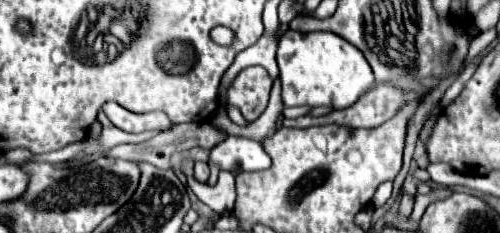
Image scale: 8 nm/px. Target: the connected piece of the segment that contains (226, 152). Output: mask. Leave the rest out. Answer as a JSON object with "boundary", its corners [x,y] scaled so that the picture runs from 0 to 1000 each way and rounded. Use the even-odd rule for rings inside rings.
{"boundary":[[[454,584],[446,609],[438,609],[422,644],[418,687],[438,704],[442,730],[482,721],[490,738],[502,738],[502,730],[530,730],[542,712],[542,678],[514,601],[466,592],[466,584]]]}

